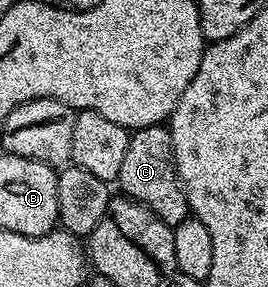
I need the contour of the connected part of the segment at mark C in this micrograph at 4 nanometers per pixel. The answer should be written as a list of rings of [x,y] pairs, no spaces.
[[[167,125],[131,131],[126,144],[126,157],[122,159],[122,172],[118,172],[116,182],[121,195],[150,208],[150,212],[154,212],[154,216],[162,219],[167,226],[177,226],[190,217],[188,201],[180,187],[180,179],[176,177],[176,163],[172,160],[172,141]]]

